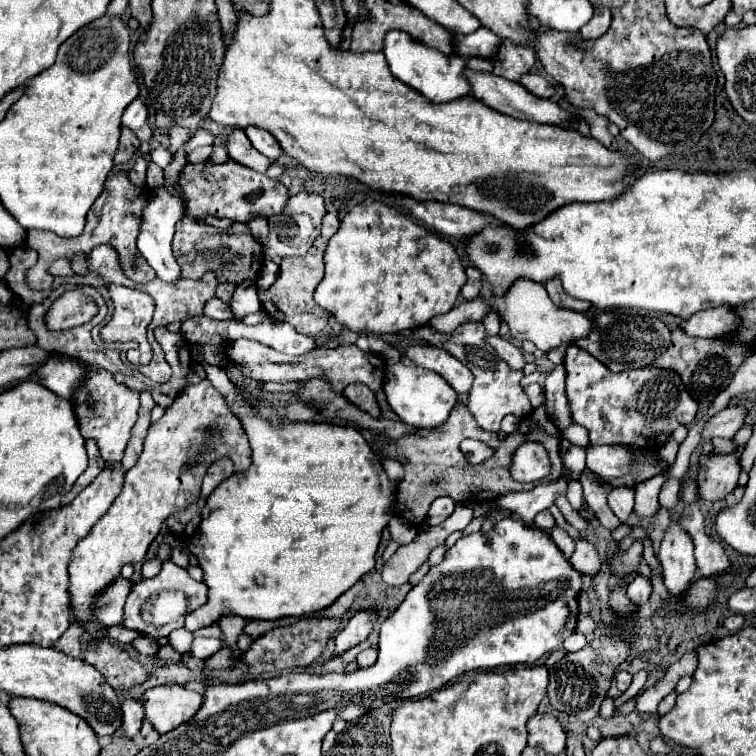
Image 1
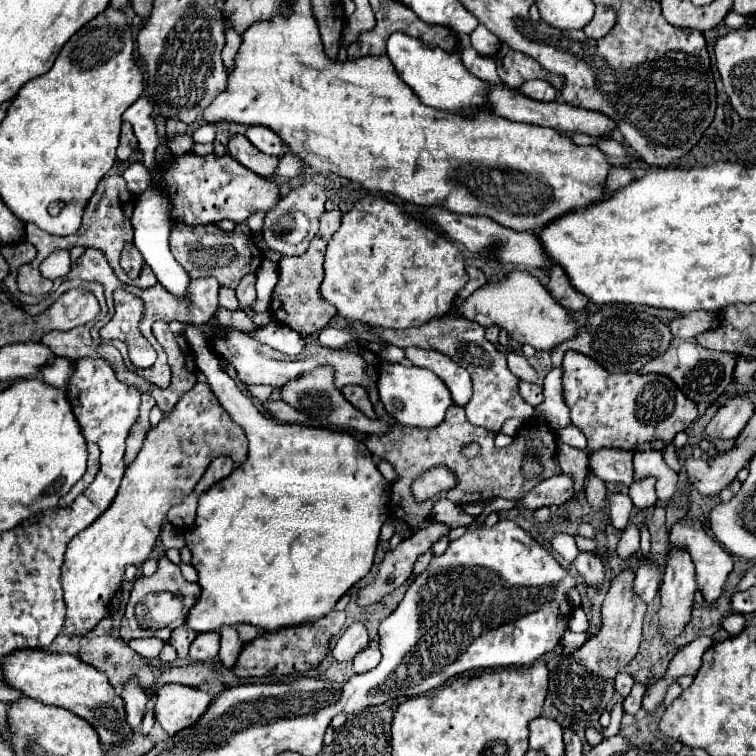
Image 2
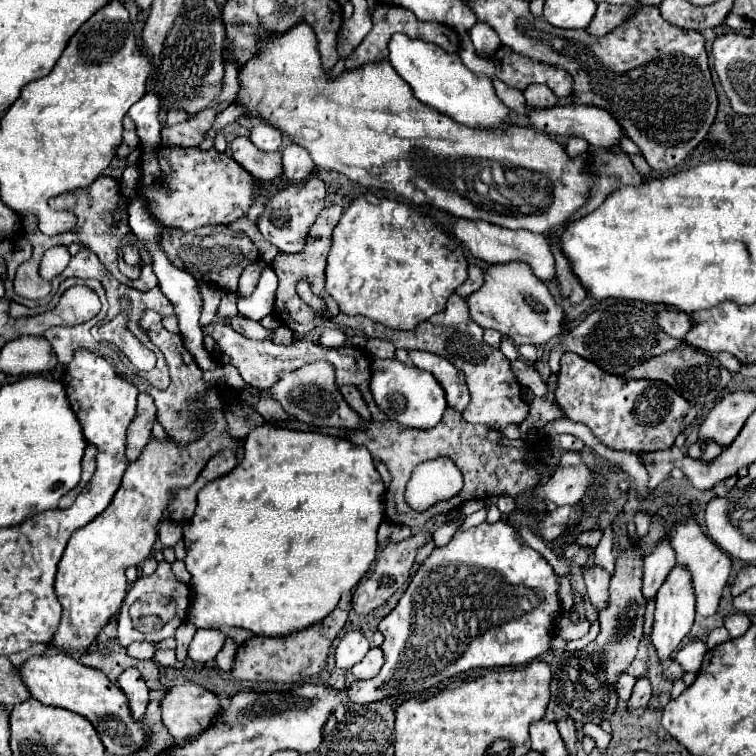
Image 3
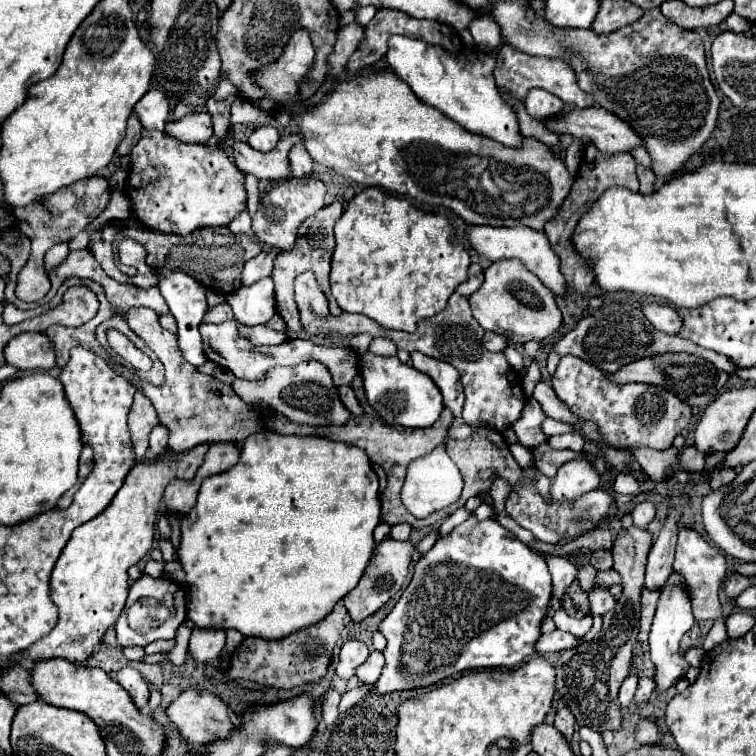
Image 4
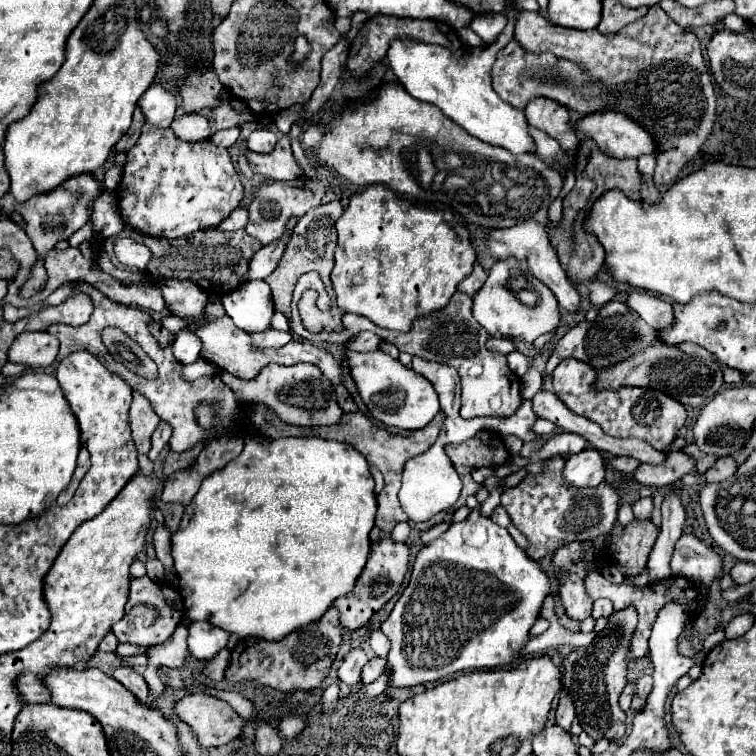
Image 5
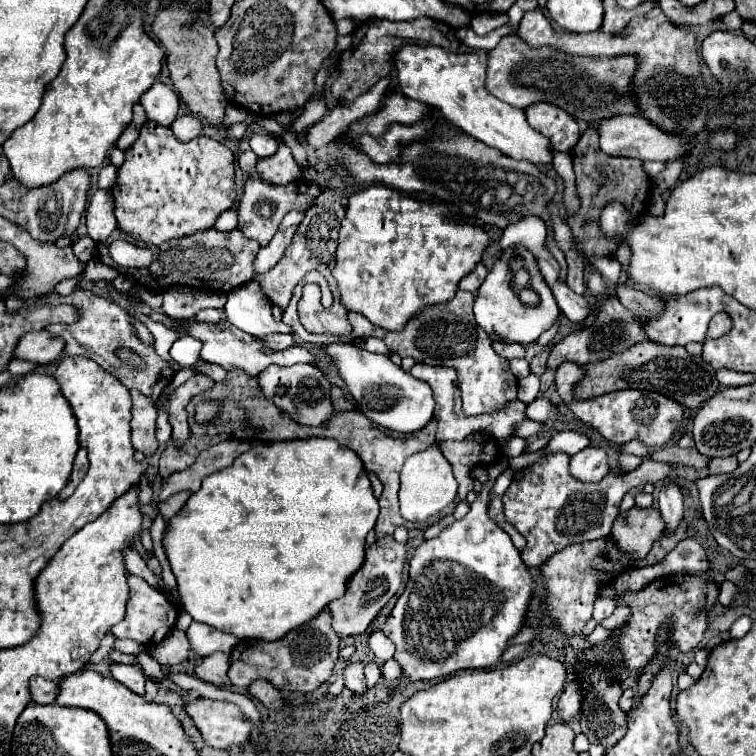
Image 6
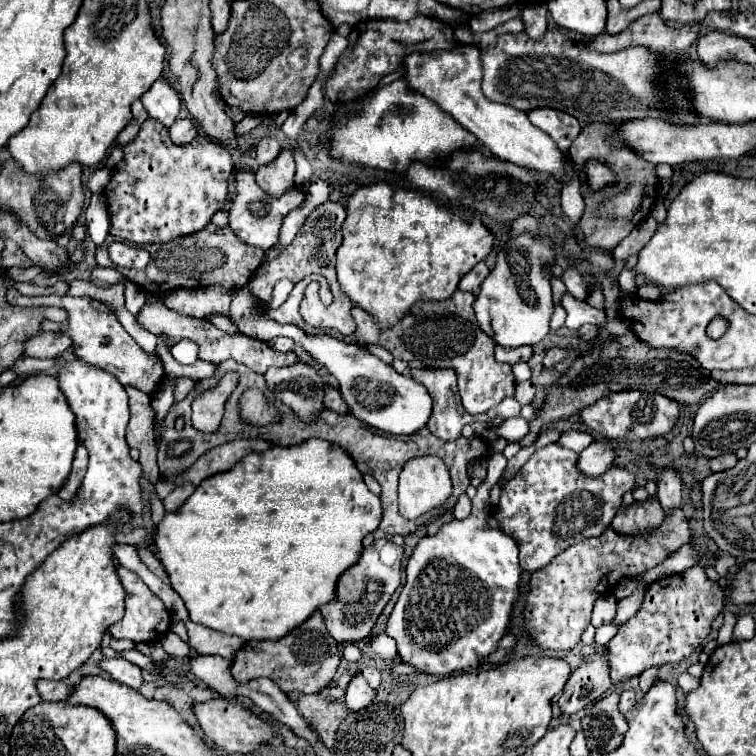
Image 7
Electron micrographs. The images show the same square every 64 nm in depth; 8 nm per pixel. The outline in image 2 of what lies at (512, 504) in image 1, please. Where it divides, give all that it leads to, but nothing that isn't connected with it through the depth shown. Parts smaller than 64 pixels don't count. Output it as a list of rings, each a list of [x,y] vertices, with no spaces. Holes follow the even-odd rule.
[[[558,474],[534,486],[526,496],[516,500],[516,506],[522,506],[526,510],[538,510],[544,506],[562,506],[570,498],[572,498],[572,478],[566,474]]]

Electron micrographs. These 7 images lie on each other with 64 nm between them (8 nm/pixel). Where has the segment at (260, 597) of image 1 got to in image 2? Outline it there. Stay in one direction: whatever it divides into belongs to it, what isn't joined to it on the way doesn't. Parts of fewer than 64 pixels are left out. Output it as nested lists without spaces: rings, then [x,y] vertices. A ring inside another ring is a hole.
[[[186,328],[184,336],[194,352],[194,362],[196,366],[206,374],[208,384],[212,386],[214,394],[218,396],[220,404],[226,408],[226,412],[232,416],[234,422],[238,422],[242,426],[242,430],[248,436],[250,442],[250,450],[248,450],[248,460],[238,466],[232,476],[216,482],[208,492],[204,492],[204,496],[198,500],[198,516],[196,516],[196,524],[192,526],[192,530],[186,532],[186,546],[192,552],[192,564],[198,570],[198,582],[202,586],[202,598],[198,600],[198,604],[190,610],[186,624],[196,630],[196,632],[210,632],[210,630],[218,630],[222,624],[254,624],[260,626],[264,630],[276,630],[288,624],[304,624],[304,620],[318,620],[320,616],[326,616],[330,610],[334,610],[334,604],[360,580],[364,578],[372,564],[374,564],[374,554],[376,554],[376,546],[378,546],[378,538],[380,538],[380,528],[382,524],[390,518],[388,512],[388,502],[390,502],[390,484],[384,480],[384,476],[380,474],[380,470],[376,468],[376,464],[372,462],[372,454],[366,448],[366,444],[362,440],[358,440],[356,436],[352,436],[350,432],[338,432],[338,430],[326,430],[326,428],[312,428],[312,426],[300,426],[300,424],[284,424],[272,418],[266,418],[262,412],[258,412],[258,408],[250,402],[250,398],[246,394],[242,394],[236,386],[236,382],[220,368],[214,352],[210,350],[208,342],[194,330],[194,328]]]

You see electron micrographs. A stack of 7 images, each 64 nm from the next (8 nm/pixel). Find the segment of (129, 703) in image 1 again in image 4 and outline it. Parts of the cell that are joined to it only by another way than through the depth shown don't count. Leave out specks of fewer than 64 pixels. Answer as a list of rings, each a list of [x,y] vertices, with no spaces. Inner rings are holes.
[[[130,666],[118,670],[116,674],[116,682],[132,696],[132,702],[136,704],[136,708],[142,712],[144,706],[148,704],[148,698],[150,698],[150,692],[148,692],[148,684],[144,682],[142,674]]]

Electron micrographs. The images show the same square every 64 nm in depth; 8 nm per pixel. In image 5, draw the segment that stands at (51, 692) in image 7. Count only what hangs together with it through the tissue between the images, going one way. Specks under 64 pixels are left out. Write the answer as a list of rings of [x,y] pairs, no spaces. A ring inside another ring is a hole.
[[[24,672],[24,676],[20,674],[16,678],[16,690],[20,692],[20,698],[26,704],[38,704],[38,702],[48,702],[48,690],[42,686],[40,678],[34,676],[32,672]]]

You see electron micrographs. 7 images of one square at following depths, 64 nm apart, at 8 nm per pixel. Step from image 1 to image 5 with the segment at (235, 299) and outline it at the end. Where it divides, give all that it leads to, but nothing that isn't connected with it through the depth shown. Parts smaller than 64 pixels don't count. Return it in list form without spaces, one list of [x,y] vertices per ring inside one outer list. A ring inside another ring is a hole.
[[[284,236],[278,242],[272,242],[268,246],[262,246],[256,252],[256,256],[252,256],[252,260],[248,264],[248,280],[270,276],[270,272],[276,270],[278,262],[280,262],[280,256],[282,256],[282,252],[286,248],[286,242],[288,242],[288,236]]]

